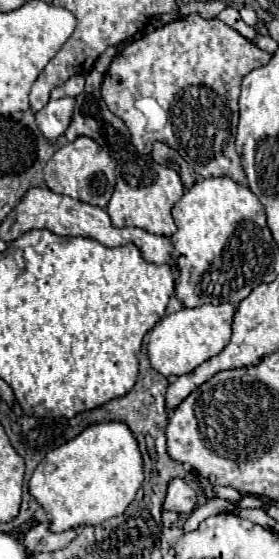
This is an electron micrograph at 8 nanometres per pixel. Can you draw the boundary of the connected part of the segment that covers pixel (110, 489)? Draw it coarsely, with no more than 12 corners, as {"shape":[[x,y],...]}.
{"shape":[[87,427],[29,493],[61,533],[121,515],[141,483],[131,429]]}

